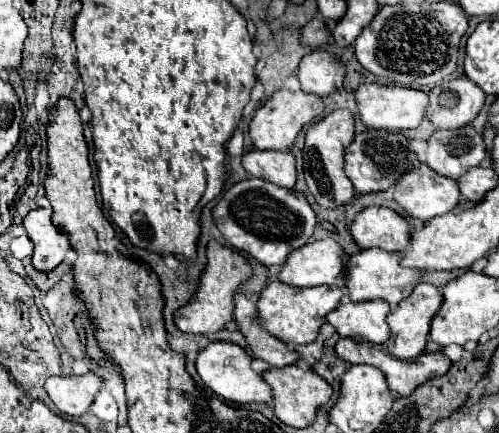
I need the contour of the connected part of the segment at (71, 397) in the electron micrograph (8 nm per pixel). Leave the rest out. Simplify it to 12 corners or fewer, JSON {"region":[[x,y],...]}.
{"region":[[95,373],[49,377],[45,391],[63,415],[81,417],[103,383]]}

